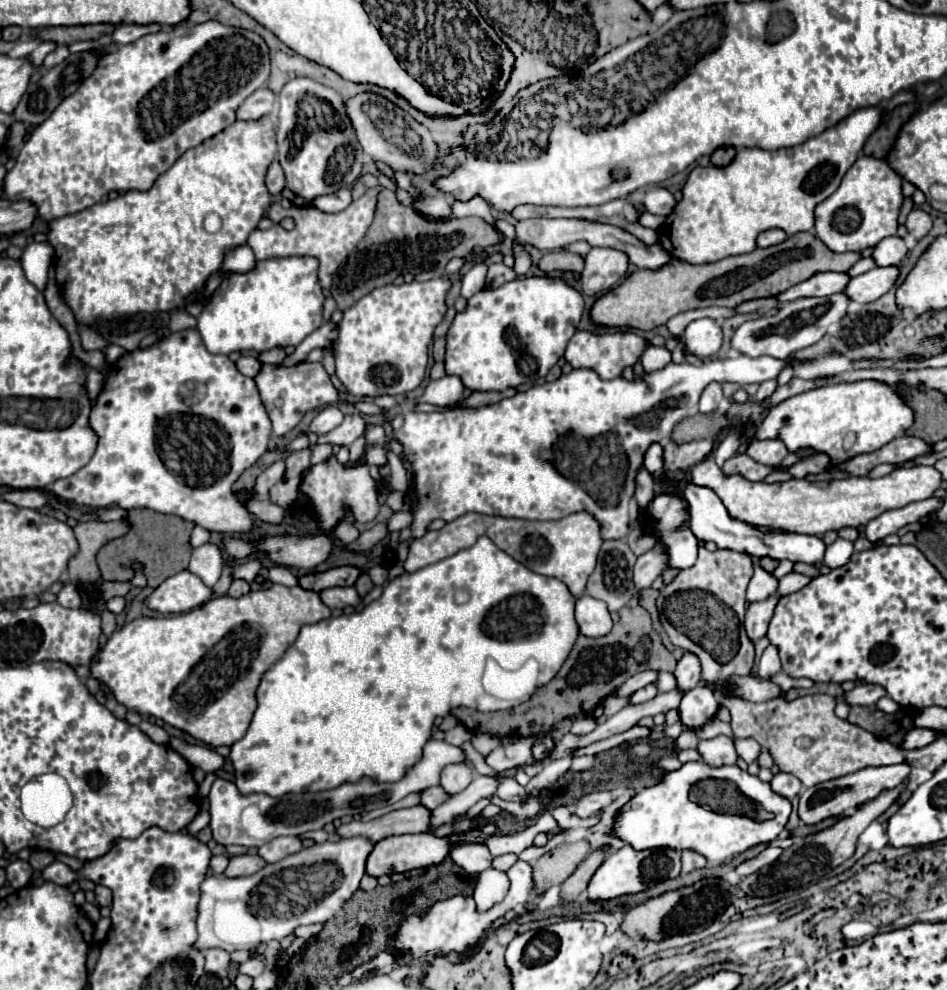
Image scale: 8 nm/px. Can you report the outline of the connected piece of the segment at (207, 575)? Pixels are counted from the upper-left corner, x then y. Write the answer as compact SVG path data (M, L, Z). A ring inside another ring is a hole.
M203 544L197 550L193 550L189 570L199 576L207 586L213 586L223 570L223 558L221 548L215 544Z

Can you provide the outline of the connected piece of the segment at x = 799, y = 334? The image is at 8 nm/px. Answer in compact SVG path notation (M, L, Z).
M837 292L825 298L797 298L791 302L785 302L775 316L765 314L757 320L749 320L741 324L731 344L735 350L753 358L763 356L763 354L773 356L773 358L789 358L793 352L821 340L829 332L831 324L839 324L843 316L847 314L849 304L851 300L849 296L845 296L845 292Z

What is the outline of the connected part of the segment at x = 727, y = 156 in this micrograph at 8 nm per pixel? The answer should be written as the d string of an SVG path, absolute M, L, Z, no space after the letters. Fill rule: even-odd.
M719 148L719 150L713 152L711 162L713 162L715 166L727 166L733 158L735 158L735 150L733 150L733 148Z

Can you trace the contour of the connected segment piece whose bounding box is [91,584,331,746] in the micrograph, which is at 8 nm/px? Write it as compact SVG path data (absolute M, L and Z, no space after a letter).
M271 584L269 588L263 588L263 590L255 590L255 592L249 592L241 598L231 598L231 596L217 596L217 598L211 598L209 602L205 602L203 606L199 608L193 608L189 612L177 614L177 616L161 616L161 618L137 618L129 624L125 624L121 630L113 632L109 638L107 638L107 644L103 646L103 650L95 656L93 660L93 666L91 666L91 676L95 676L97 680L105 682L111 690L111 694L117 698L117 702L121 702L123 706L127 706L127 710L135 710L139 714L143 714L145 718L147 716L155 716L155 718L161 718L163 722L191 734L193 738L209 744L209 746L233 746L237 740L241 740L241 736L245 736L247 728L249 728L249 722L253 718L253 712L257 710L257 698L255 698L255 692L257 692L257 684L261 682L261 676L285 654L285 650L289 648L289 644L293 644L293 640L299 636L299 630L301 626L305 624L317 624L319 620L323 618L329 618L331 616L331 610L321 602L319 594L313 592L313 590L303 590L301 586L293 586L293 588L287 588L287 586L281 586L281 584Z

